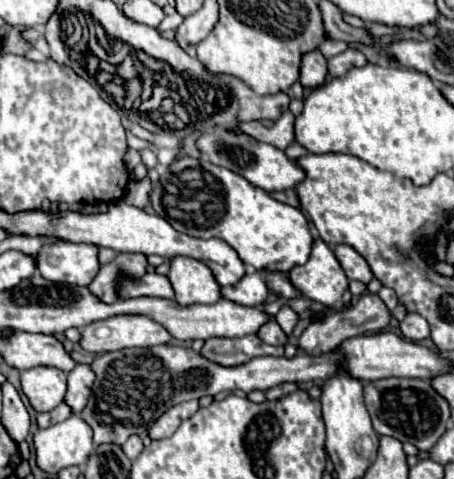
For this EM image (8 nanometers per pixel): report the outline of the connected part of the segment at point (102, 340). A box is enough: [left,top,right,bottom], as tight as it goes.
[80,314,172,352]

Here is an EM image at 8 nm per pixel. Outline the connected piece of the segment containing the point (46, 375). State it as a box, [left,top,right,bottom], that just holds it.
[20,368,66,412]

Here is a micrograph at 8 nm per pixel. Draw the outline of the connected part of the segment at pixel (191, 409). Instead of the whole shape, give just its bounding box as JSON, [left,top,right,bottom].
[150,400,198,440]

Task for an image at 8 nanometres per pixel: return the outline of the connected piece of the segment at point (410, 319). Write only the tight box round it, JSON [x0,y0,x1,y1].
[400,314,430,342]

